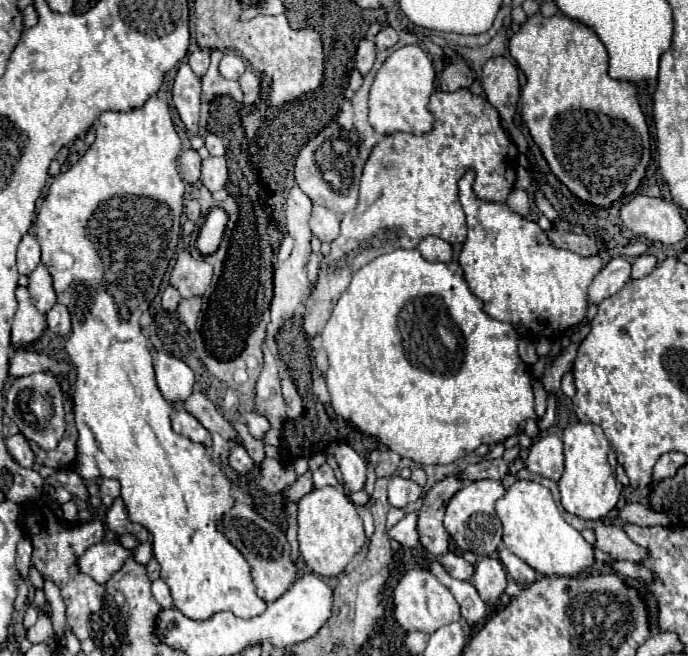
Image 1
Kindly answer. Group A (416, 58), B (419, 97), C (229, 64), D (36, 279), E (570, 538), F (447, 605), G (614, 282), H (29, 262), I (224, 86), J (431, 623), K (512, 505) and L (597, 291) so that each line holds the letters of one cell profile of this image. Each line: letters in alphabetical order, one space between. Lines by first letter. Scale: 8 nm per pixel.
A B
C
D
E K
F J
G L
H
I

